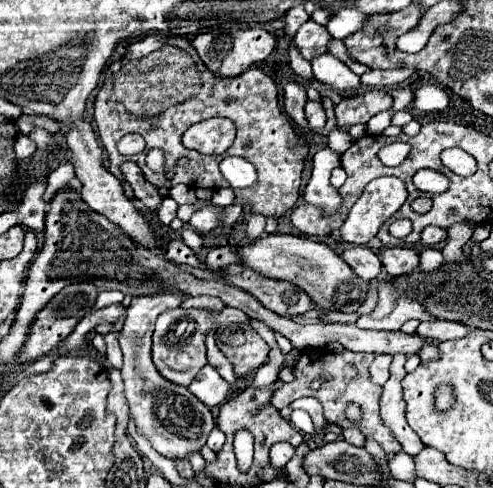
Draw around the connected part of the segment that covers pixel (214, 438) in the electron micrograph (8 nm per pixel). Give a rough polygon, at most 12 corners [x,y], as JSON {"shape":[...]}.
{"shape":[[219,427],[209,433],[207,445],[219,451],[225,443],[225,433]]}

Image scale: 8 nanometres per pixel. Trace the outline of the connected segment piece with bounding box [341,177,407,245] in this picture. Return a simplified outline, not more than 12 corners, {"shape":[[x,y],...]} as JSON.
{"shape":[[371,181],[351,207],[341,237],[365,245],[399,211],[407,187]]}

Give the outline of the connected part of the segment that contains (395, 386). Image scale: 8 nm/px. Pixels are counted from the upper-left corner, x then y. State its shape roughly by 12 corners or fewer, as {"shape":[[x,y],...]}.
{"shape":[[403,353],[393,355],[381,397],[381,419],[403,451],[417,455],[421,439],[407,425],[401,381]]}

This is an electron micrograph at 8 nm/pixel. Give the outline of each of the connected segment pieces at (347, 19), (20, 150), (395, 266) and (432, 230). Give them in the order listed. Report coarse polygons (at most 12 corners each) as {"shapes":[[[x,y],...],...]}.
{"shapes":[[[341,9],[327,31],[335,39],[357,33],[365,13]],[[19,135],[15,153],[27,159],[35,153],[35,143],[29,137]],[[407,247],[385,249],[381,263],[389,277],[419,267],[419,253]],[[429,227],[421,235],[423,247],[435,247],[447,239],[441,227]]]}

